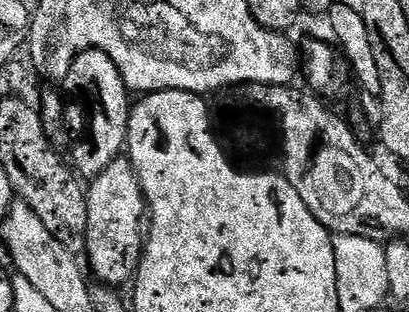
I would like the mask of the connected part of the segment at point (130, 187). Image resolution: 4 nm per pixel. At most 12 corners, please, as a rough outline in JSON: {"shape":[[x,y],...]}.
{"shape":[[115,159],[86,189],[85,256],[102,285],[139,271],[147,207]]}

